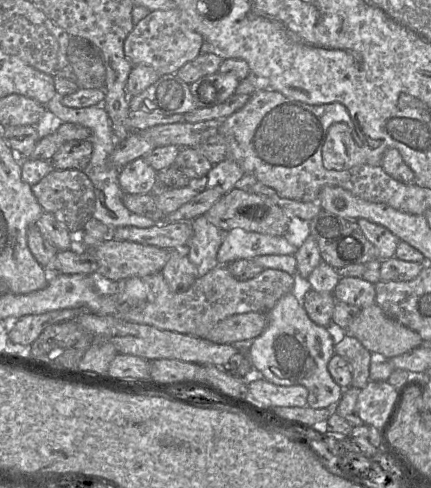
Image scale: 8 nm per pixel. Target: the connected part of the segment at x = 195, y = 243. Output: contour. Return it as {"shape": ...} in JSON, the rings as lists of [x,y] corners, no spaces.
{"shape":[[[205,215],[196,217],[190,223],[193,234],[186,246],[186,255],[197,269],[198,276],[203,276],[219,265],[217,261],[217,253],[221,246],[224,233],[210,223]]]}

